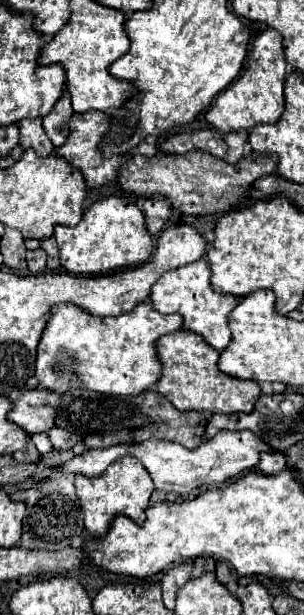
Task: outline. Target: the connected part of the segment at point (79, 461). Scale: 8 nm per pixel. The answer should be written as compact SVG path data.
M220 430L212 440L200 444L194 450L186 450L184 446L180 446L176 442L158 440L158 438L138 442L138 444L120 444L120 446L102 448L102 450L88 450L60 466L54 466L50 470L50 474L52 476L82 474L86 478L94 478L94 476L102 474L108 468L108 464L112 464L114 460L132 456L142 462L142 466L148 470L148 474L158 490L174 492L174 494L188 494L196 488L212 488L216 484L226 482L228 478L234 478L246 470L256 468L260 462L258 454L264 450L272 450L272 448L268 444L264 444L262 440L258 440L258 436L254 436L254 432L250 432L250 430L238 430L238 432Z

